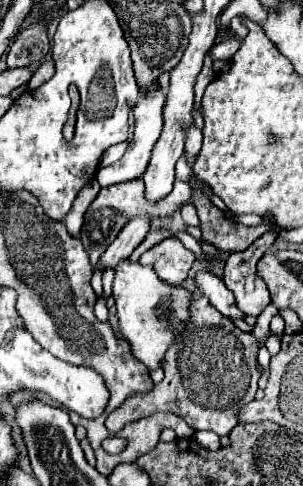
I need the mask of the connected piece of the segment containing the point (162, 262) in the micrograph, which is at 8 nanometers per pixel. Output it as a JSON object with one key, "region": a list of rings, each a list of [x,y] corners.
{"region":[[[170,237],[146,251],[140,257],[140,263],[150,265],[163,282],[178,287],[186,281],[194,259],[196,255],[190,249],[186,249],[176,237]]]}

